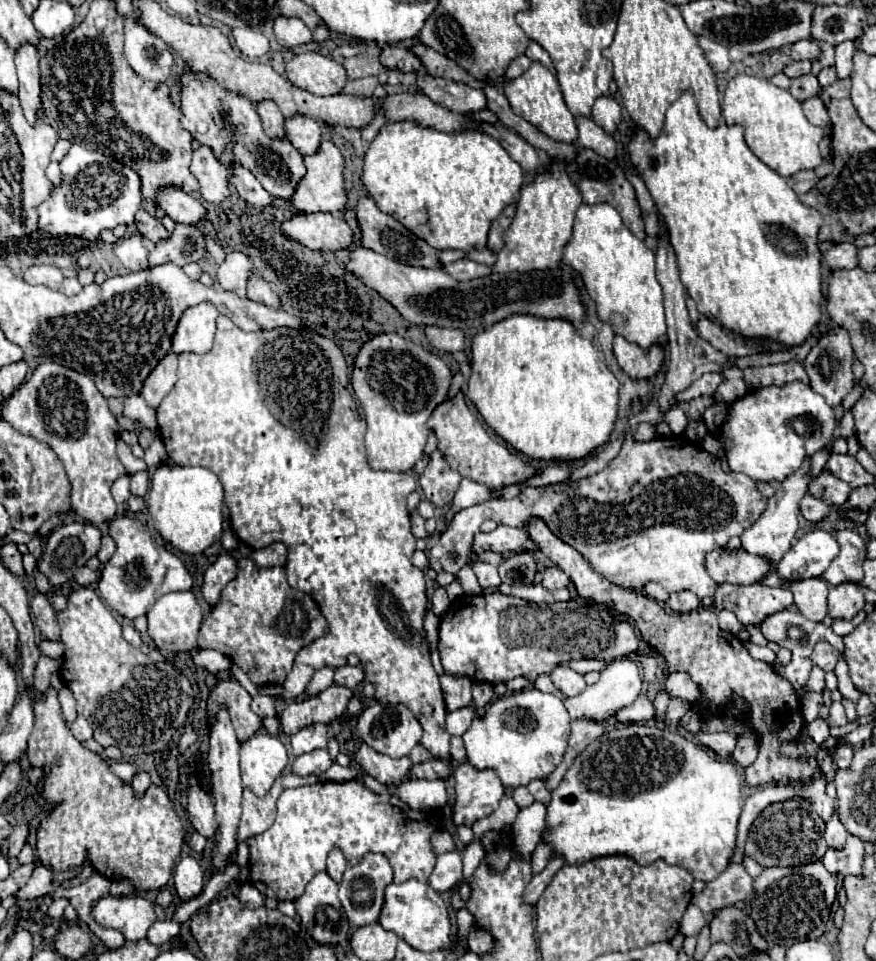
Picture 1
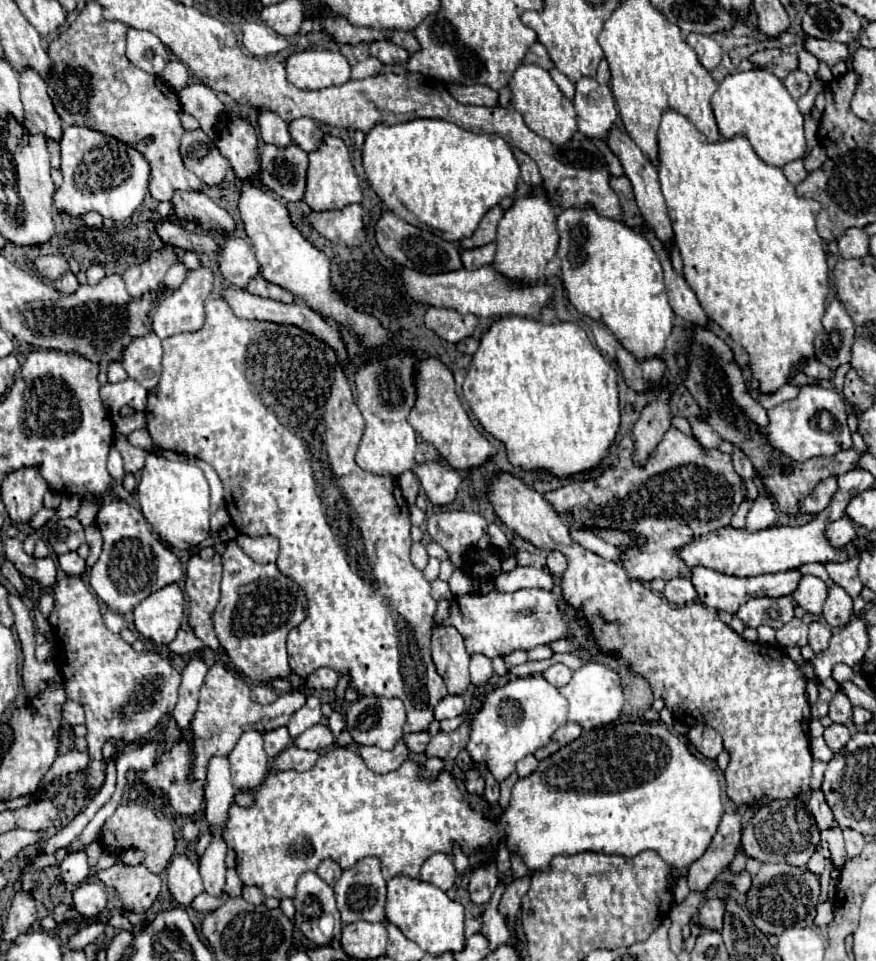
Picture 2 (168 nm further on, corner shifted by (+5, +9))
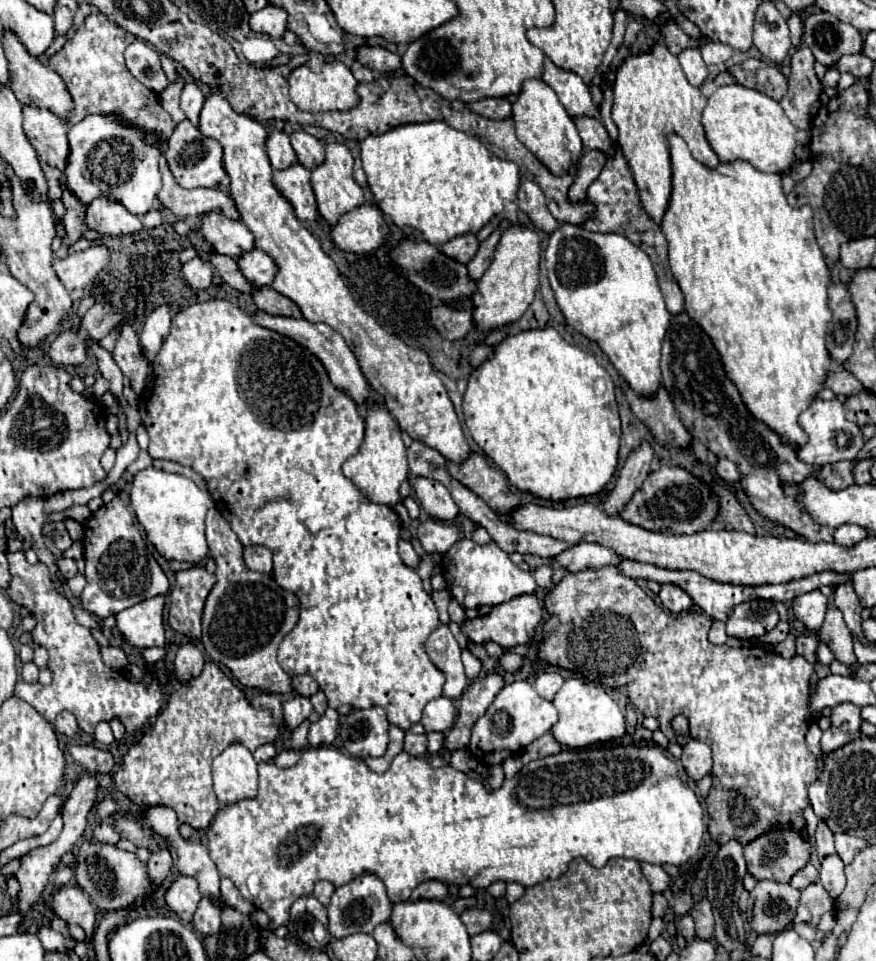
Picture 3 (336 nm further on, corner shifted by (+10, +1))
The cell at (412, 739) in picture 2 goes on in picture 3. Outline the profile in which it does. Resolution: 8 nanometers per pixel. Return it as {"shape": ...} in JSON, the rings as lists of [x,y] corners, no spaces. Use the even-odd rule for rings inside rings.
{"shape":[[[406,732],[404,738],[404,752],[412,756],[426,756],[426,734],[412,734]]]}

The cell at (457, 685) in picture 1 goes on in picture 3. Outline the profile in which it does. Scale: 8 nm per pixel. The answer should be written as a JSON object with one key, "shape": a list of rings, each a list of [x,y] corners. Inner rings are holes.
{"shape":[[[440,624],[426,640],[426,654],[430,656],[432,664],[444,672],[446,684],[444,684],[444,696],[450,700],[456,700],[462,696],[464,688],[468,686],[464,666],[460,660],[460,646],[448,626]]]}

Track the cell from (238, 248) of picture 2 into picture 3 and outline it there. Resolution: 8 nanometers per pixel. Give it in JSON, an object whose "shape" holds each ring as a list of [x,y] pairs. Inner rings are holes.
{"shape":[[[262,250],[244,252],[236,262],[238,262],[240,272],[244,274],[244,278],[250,284],[256,284],[256,286],[270,286],[272,284],[274,274],[276,274],[276,264]]]}

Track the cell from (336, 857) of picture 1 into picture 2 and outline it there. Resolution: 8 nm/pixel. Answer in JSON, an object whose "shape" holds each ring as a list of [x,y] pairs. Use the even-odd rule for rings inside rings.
{"shape":[[[323,860],[321,864],[319,864],[319,868],[317,868],[317,874],[327,882],[327,884],[331,884],[333,886],[333,882],[337,882],[339,878],[341,878],[341,868],[339,868],[339,864],[337,862],[333,862],[333,860]]]}

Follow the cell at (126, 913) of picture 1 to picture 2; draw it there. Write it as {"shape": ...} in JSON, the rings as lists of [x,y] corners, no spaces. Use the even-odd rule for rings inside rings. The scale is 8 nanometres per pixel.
{"shape":[[[81,882],[73,892],[73,906],[83,916],[91,918],[97,916],[107,906],[107,894],[105,888],[97,882]]]}

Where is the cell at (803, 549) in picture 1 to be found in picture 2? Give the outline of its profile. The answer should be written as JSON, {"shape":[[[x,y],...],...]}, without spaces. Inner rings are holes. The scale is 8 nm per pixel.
{"shape":[[[839,518],[827,526],[827,538],[833,546],[845,546],[857,536],[855,526],[849,518]]]}

